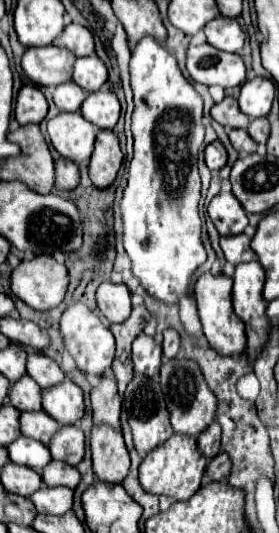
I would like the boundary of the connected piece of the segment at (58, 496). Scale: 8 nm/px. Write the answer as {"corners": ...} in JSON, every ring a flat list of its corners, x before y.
{"corners":[[44,485,30,499,36,505,38,513,60,515,72,509,72,497,74,497,74,491,68,487,46,487]]}

